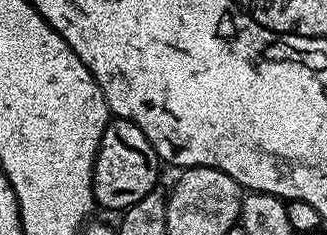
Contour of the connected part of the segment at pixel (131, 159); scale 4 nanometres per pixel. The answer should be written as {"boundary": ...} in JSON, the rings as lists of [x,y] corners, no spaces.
{"boundary":[[[113,117],[103,131],[103,139],[97,148],[97,158],[93,164],[93,200],[105,209],[124,211],[130,209],[139,199],[158,188],[157,176],[161,173],[163,162],[158,157],[155,147],[131,123],[122,117]]]}

